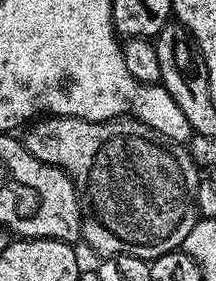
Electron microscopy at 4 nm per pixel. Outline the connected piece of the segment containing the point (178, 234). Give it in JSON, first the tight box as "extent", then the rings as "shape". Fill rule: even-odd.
{"extent":[23,116,199,262],"shape":[[[45,116],[32,121],[24,129],[23,143],[25,149],[39,162],[47,162],[51,166],[61,168],[73,180],[73,185],[77,187],[77,194],[81,198],[81,219],[85,221],[81,226],[81,240],[93,252],[98,252],[98,257],[106,256],[134,256],[146,262],[152,262],[168,252],[178,251],[184,245],[187,234],[191,234],[191,226],[199,219],[197,212],[197,172],[199,166],[189,157],[189,150],[185,144],[174,144],[166,136],[161,136],[151,126],[140,124],[135,118],[118,118],[116,120],[84,120],[78,116]]]}

